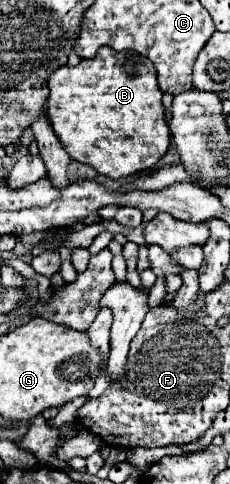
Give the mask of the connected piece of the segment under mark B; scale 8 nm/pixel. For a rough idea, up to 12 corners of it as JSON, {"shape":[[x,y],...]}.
{"shape":[[102,47],[46,79],[74,161],[110,179],[168,151],[154,65]]}

